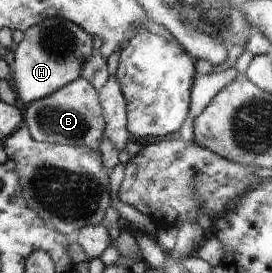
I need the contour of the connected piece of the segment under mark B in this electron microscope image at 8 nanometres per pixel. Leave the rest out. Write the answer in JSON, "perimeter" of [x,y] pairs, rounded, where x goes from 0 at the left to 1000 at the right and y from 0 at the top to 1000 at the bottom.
{"perimeter":[[[305,282],[224,319],[195,348],[81,388],[92,454],[136,520],[243,527],[360,546],[386,469],[382,403],[349,322]]]}

